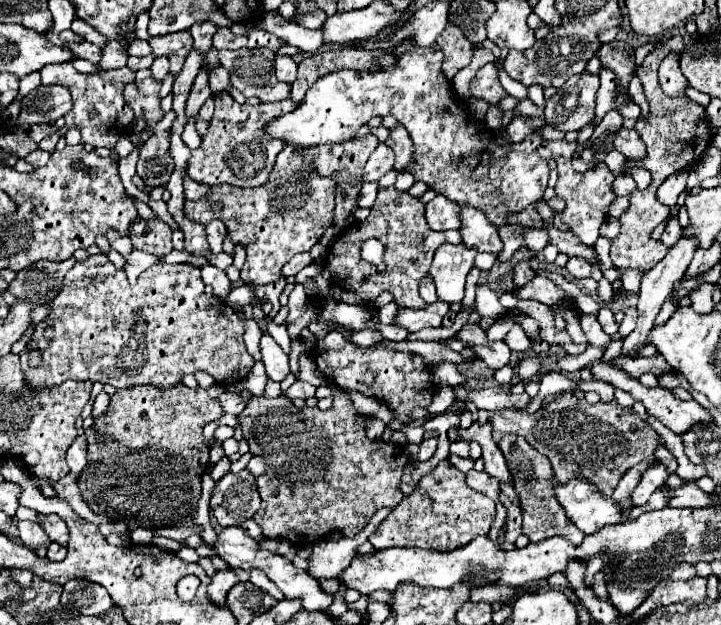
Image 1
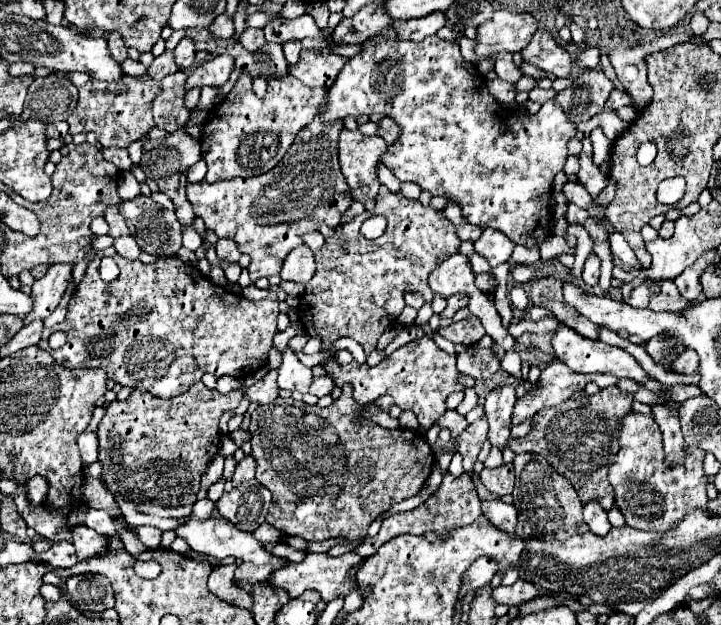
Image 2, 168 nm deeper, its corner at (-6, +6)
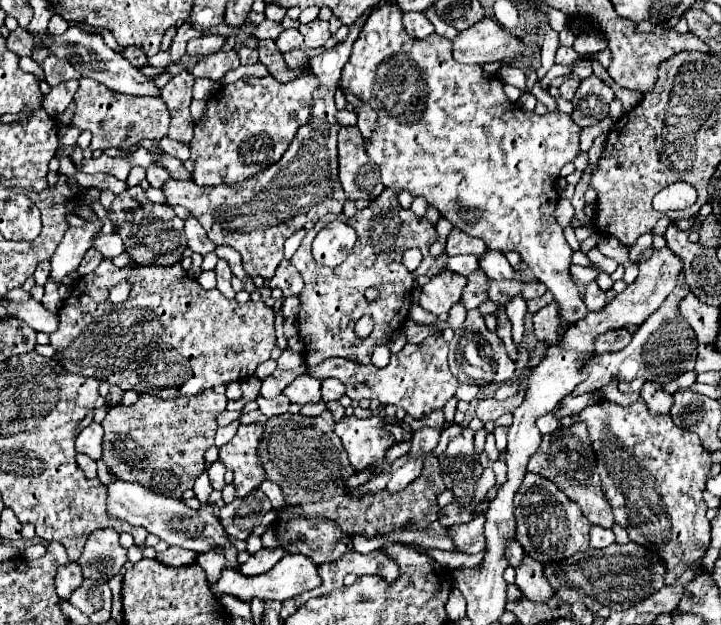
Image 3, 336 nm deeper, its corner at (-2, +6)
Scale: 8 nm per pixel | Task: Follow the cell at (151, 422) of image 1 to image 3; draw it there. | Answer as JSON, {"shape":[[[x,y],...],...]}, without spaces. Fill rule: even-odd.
{"shape":[[[207,389],[195,397],[177,397],[177,399],[159,399],[155,395],[141,395],[135,405],[115,405],[109,409],[109,415],[101,423],[105,429],[105,451],[103,451],[103,461],[109,467],[109,471],[117,479],[125,481],[135,481],[141,483],[149,489],[155,489],[155,493],[171,495],[173,499],[181,499],[185,491],[193,489],[195,479],[203,473],[205,469],[205,459],[203,453],[207,447],[213,445],[215,439],[215,415],[225,411],[227,397],[217,395],[213,389]],[[125,443],[125,453],[121,453],[115,445]]]}

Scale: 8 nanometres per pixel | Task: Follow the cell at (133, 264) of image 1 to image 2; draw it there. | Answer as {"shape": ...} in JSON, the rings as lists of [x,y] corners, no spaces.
{"shape":[[[127,235],[127,237],[117,237],[113,247],[115,247],[115,251],[117,251],[121,257],[125,257],[125,259],[139,259],[139,257],[141,257],[141,249],[139,249],[139,245],[135,243],[135,239],[133,239],[131,235]]]}

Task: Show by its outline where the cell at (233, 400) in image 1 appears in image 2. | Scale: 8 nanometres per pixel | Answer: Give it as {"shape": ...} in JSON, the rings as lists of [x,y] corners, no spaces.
{"shape":[[[271,369],[263,379],[255,381],[249,389],[247,389],[247,397],[251,403],[269,403],[271,399],[277,397],[277,371]]]}

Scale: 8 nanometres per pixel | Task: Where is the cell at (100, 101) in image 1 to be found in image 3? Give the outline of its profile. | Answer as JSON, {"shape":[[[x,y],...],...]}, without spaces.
{"shape":[[[81,77],[79,79],[79,91],[75,93],[77,111],[73,117],[73,127],[85,131],[89,129],[93,133],[91,149],[131,149],[139,145],[143,139],[163,139],[167,137],[171,115],[167,111],[167,105],[161,97],[133,97],[133,95],[119,95],[105,85],[97,83],[95,79]]]}

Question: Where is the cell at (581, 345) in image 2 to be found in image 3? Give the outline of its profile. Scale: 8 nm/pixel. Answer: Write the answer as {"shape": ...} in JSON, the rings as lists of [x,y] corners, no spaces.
{"shape":[[[549,303],[543,309],[539,309],[533,315],[533,325],[535,325],[535,337],[539,341],[547,341],[551,345],[557,345],[555,337],[559,329],[559,313],[557,313],[557,303]]]}

